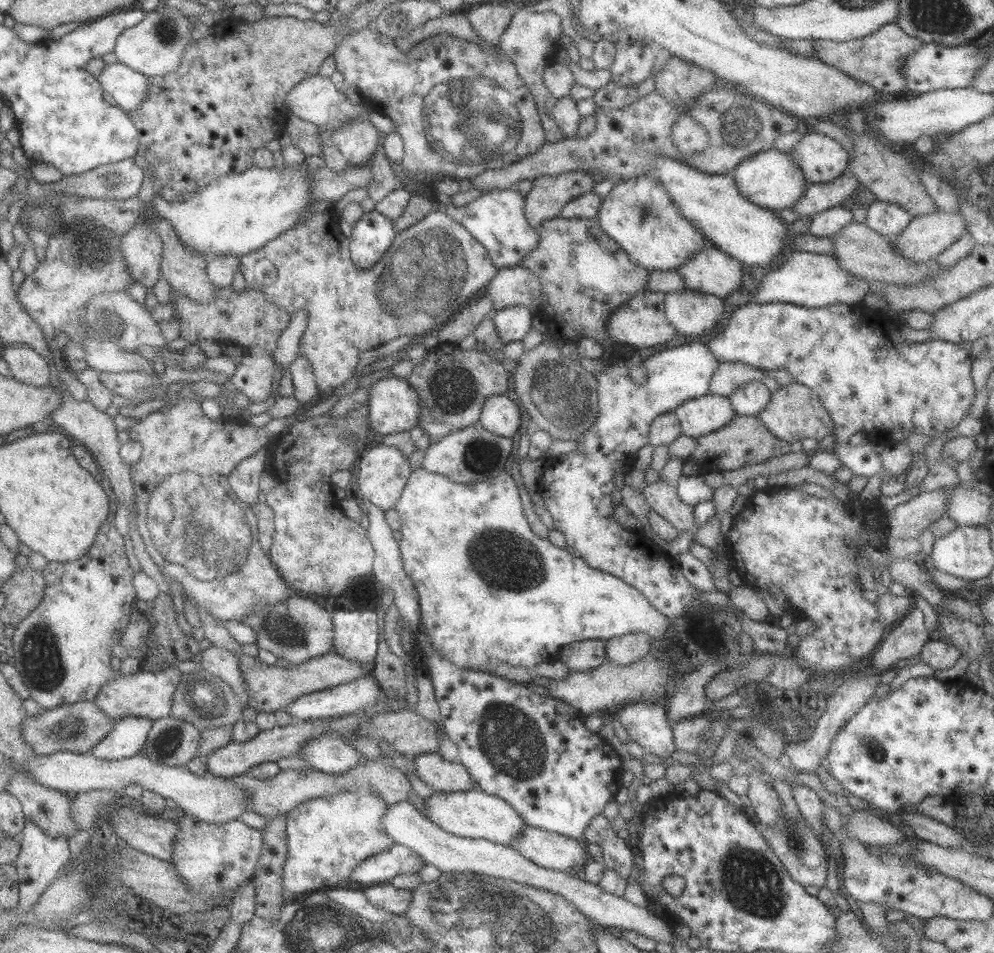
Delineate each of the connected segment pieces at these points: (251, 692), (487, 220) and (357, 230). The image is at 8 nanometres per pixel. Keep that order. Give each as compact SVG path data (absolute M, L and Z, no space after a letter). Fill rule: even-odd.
M334 651L328 654L311 658L301 664L290 664L287 668L267 666L257 658L245 654L236 656L239 660L239 673L241 673L244 687L248 692L247 702L244 707L252 708L255 712L275 712L294 702L302 694L325 690L353 679L369 676L371 665L355 663L338 656Z
M491 189L461 208L453 210L453 218L469 231L478 244L485 248L487 257L495 268L514 267L521 263L529 251L537 247L540 239L539 230L529 226L523 207L524 195L519 191Z
M375 209L362 213L351 227L349 260L358 269L366 269L377 263L396 235L392 221Z

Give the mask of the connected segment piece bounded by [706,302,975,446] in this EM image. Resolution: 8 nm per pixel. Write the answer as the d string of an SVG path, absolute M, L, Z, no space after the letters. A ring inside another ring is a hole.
M751 302L751 304L745 304L745 306L741 306L741 308L733 311L727 325L715 333L715 337L711 337L707 341L706 347L716 359L723 362L742 362L755 366L755 368L760 368L763 371L772 372L783 368L793 378L794 382L802 384L809 388L809 390L812 390L832 420L834 446L847 444L849 436L854 432L864 432L866 442L887 446L890 443L905 440L911 434L925 434L925 436L937 437L954 427L964 417L967 409L975 401L975 386L973 385L973 381L971 381L970 375L971 362L974 358L970 355L969 349L965 351L965 349L957 347L957 343L948 343L935 338L923 342L911 342L903 339L899 335L899 331L897 332L897 328L882 328L876 324L869 326L869 320L873 320L873 318L875 318L873 310L869 312L867 307L863 308L863 303L857 304L856 307L835 303L823 308L807 308L791 303L772 302L753 304Z

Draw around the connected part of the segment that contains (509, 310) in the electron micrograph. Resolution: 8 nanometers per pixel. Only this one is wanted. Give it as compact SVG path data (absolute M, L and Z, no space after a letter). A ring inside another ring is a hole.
M524 306L500 308L492 313L495 330L504 343L523 340L531 329L534 314Z

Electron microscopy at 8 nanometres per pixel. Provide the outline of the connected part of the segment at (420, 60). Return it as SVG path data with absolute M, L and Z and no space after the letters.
M367 27L355 32L344 32L342 35L344 37L331 54L336 62L336 70L342 74L345 85L351 84L356 87L361 102L368 104L367 108L393 122L404 147L399 165L405 172L436 175L435 152L429 148L425 138L421 106L423 106L423 98L435 84L451 78L469 78L469 76L481 74L485 78L495 80L501 88L505 88L515 96L517 100L515 104L523 120L523 130L515 150L503 156L503 166L507 167L516 160L535 153L545 144L543 128L541 128L532 94L524 81L519 78L514 64L498 47L494 51L491 46L485 50L475 41L466 41L457 38L453 33L441 31L425 36L425 39L413 44L407 52L403 52L395 47L392 38L376 30L371 31Z

